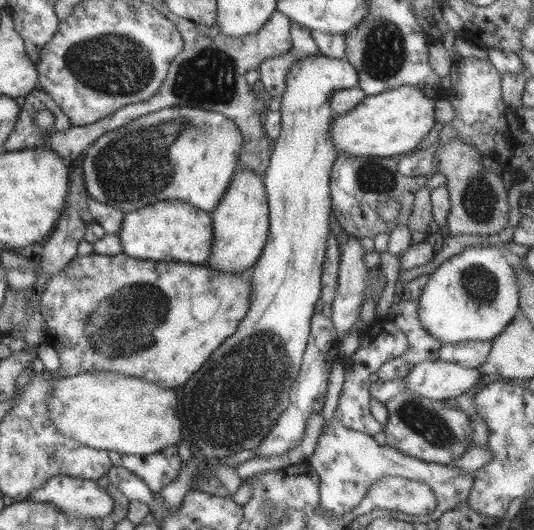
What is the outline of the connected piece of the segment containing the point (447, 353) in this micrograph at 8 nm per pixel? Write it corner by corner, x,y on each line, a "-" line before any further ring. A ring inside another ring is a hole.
493,340
485,342
461,341
459,344
442,344
439,349
438,360
453,362
467,366
467,368
478,368
487,360
487,355
493,346

